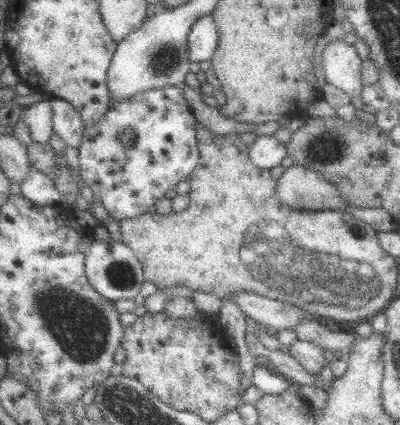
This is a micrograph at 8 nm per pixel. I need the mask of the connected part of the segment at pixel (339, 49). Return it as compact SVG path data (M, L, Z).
M344 39L331 42L324 50L324 71L327 81L352 96L363 95L365 91L363 67L355 45Z

